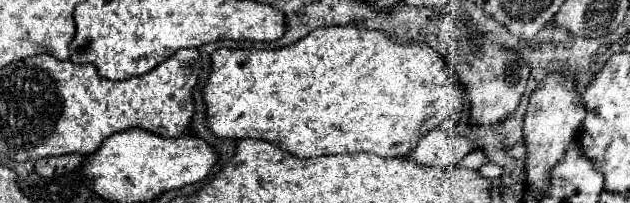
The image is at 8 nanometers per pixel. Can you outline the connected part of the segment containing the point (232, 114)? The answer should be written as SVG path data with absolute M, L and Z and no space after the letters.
M345 25L345 27L321 27L303 37L297 43L291 43L281 49L217 49L211 55L211 73L205 81L203 87L203 101L207 107L207 127L211 133L219 139L245 139L245 137L259 137L275 143L279 149L285 149L287 153L299 157L299 159L309 159L309 157L319 157L319 155L335 155L343 151L365 151L365 153L375 153L379 157L405 157L405 153L411 151L411 147L417 145L419 137L427 135L429 131L437 129L439 123L443 123L447 117L459 119L461 109L463 109L463 95L465 89L455 83L449 77L449 67L447 63L427 45L427 43L413 43L413 45L399 45L393 43L389 37L385 37L379 31L367 31L359 29L355 25Z

